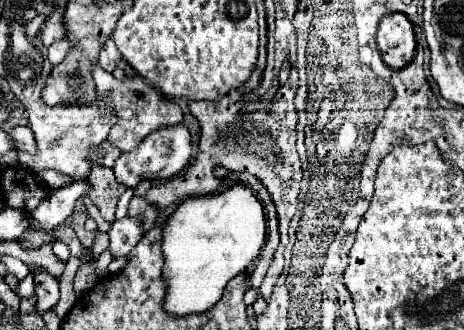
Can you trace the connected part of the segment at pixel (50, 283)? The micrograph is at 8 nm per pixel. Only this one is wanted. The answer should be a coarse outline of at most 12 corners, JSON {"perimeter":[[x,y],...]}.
{"perimeter":[[35,269],[35,309],[45,313],[59,301],[59,281]]}

